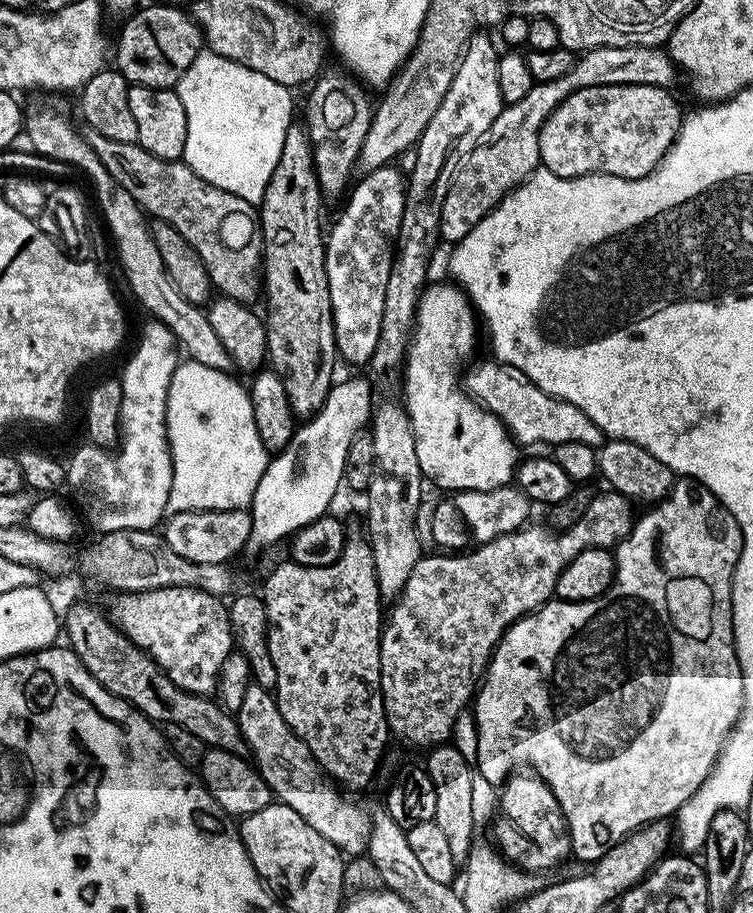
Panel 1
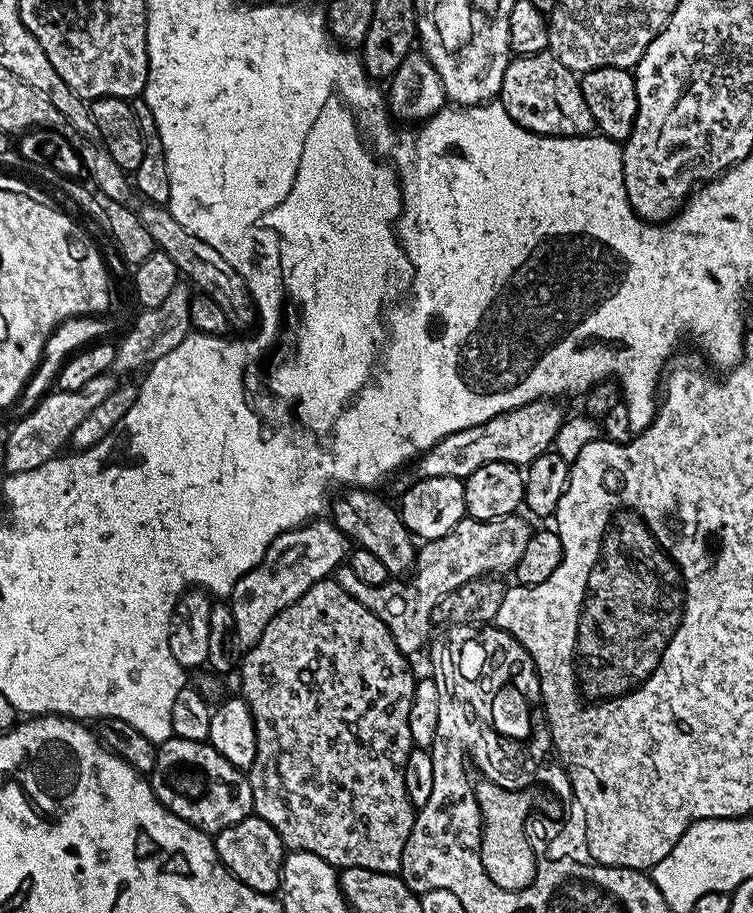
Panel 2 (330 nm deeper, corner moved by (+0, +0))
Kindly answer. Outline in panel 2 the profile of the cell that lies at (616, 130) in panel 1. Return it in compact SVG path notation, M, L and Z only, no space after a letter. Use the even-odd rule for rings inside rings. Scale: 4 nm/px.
M549 51L509 59L506 74L502 74L498 103L518 126L540 136L587 136L596 128L590 106L582 98L577 73L562 66Z

